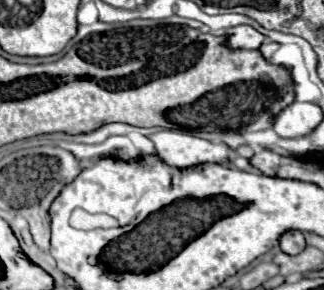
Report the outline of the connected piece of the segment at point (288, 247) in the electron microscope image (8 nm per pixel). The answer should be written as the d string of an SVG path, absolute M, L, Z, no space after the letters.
M285 232L279 240L279 246L285 254L299 254L305 248L305 238L301 232Z

